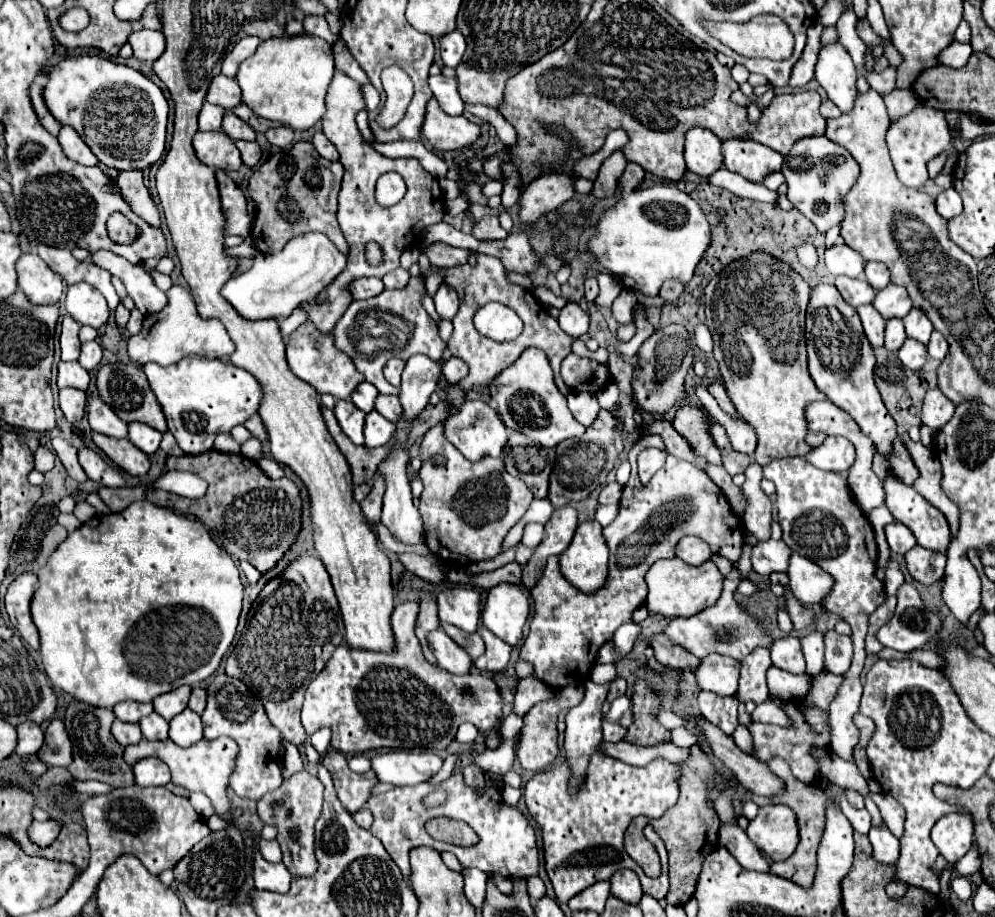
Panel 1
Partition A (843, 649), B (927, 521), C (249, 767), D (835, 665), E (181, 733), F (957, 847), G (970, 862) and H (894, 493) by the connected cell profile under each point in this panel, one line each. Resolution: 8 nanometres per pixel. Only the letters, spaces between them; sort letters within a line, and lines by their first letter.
A D
B H
C
E
F
G

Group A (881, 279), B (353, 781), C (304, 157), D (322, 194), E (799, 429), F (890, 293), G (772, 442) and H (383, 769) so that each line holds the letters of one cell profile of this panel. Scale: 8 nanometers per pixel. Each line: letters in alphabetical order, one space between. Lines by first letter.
A
B
C D
E G
F
H

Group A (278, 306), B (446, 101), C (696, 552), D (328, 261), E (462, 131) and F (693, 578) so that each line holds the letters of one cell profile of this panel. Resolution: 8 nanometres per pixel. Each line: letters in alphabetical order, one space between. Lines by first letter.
A D
B
C
E
F

